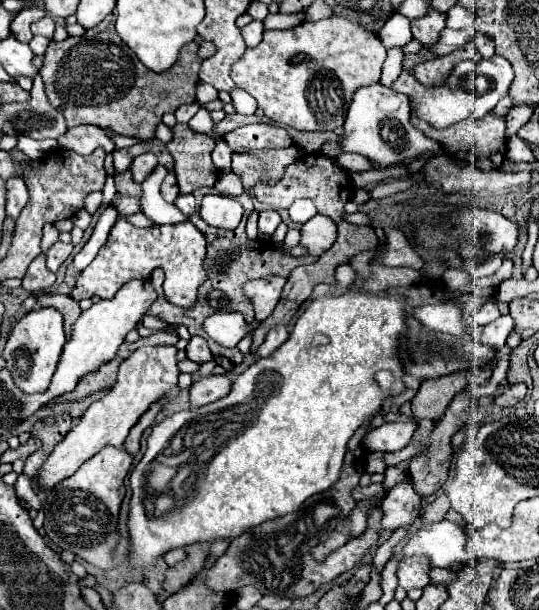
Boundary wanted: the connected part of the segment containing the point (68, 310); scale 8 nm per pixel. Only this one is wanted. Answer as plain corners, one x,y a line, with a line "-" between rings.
65,294
37,296
37,302
43,308
55,308
55,310
59,310
63,314
63,320
65,320
65,336
67,336
67,340
71,340
71,326
77,322
77,318
81,314
79,304
73,298
65,296

